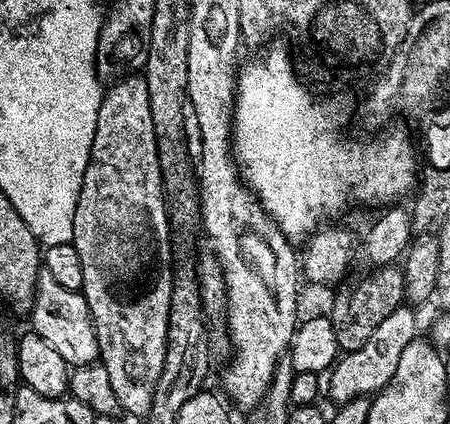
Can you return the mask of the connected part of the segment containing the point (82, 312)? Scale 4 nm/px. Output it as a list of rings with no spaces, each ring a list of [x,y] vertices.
[[[44,271],[38,274],[34,306],[30,308],[28,320],[34,324],[31,325],[33,333],[40,335],[40,339],[45,339],[55,351],[60,351],[67,365],[93,365],[99,360],[98,340],[90,319],[88,303],[79,290],[60,287],[60,283],[56,283],[56,279]]]

